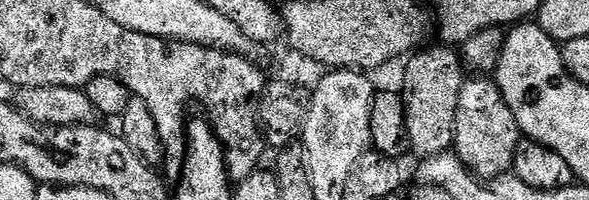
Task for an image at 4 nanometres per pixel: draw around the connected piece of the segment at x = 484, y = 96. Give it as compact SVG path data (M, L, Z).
M489 78L466 79L455 113L453 148L459 159L481 180L502 177L514 167L520 141L521 132L512 110L505 104L503 94L494 81Z

